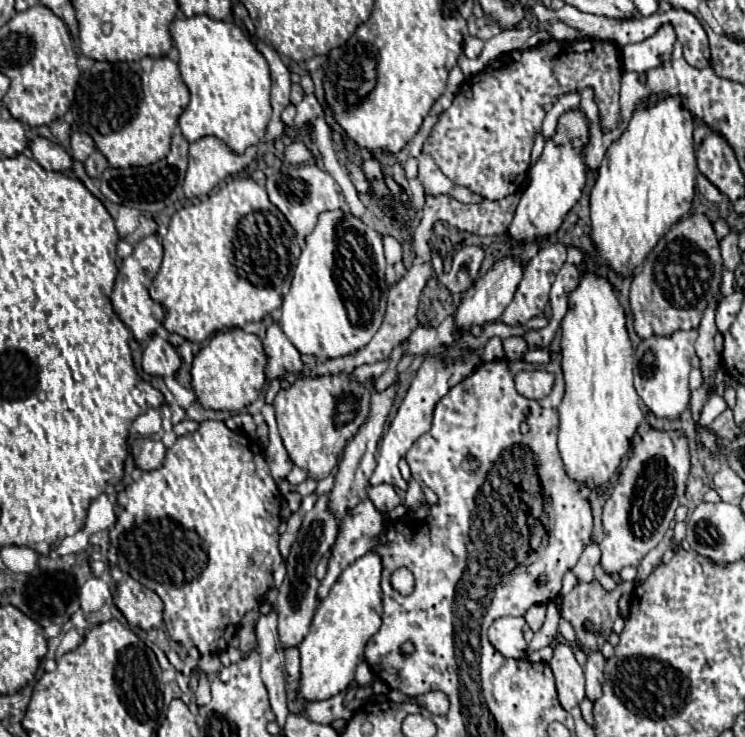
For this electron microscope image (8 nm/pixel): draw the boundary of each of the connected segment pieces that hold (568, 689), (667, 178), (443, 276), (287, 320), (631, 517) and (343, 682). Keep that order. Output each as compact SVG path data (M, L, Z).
M556 644L554 654L550 658L550 668L556 676L556 688L560 696L560 704L564 710L570 710L580 704L584 694L584 670L576 662L568 644Z
M664 96L660 100L656 100L654 106L648 106L646 100L640 102L640 106L634 110L630 122L628 122L628 128L624 130L624 134L614 140L608 150L606 150L606 156L598 168L598 178L596 178L596 184L592 188L592 194L590 194L590 216L592 216L592 240L596 244L596 252L598 252L598 260L602 264L608 264L612 270L624 274L624 276L630 276L634 274L642 262L646 260L646 256L650 254L650 250L656 246L656 242L684 216L688 214L690 206L692 206L692 198L694 198L694 184L696 184L696 156L694 156L694 138L692 138L692 132L694 132L694 116L690 114L690 110L684 108L684 96Z
M464 246L454 254L452 270L443 272L443 260L438 256L438 252L431 250L432 267L442 284L448 286L450 292L466 292L474 280L478 278L480 264L484 260L484 252L478 246Z
M348 208L320 214L314 232L306 238L306 246L302 248L290 292L284 296L282 302L280 326L284 334L290 338L290 342L298 348L298 352L316 358L340 358L362 350L378 332L386 314L388 284L384 278L384 270L386 260L384 260L382 236L376 230L366 226L360 218L354 218L348 212Z
M650 428L642 436L642 440L634 444L630 458L622 466L618 482L614 484L614 490L602 508L604 538L600 542L600 550L602 550L602 568L606 572L618 574L624 566L638 566L640 560L664 538L664 532L670 528L670 522L674 520L674 510L684 500L688 474L690 474L690 448L688 448L688 438L682 430Z
M368 552L350 564L328 598L324 598L314 614L310 634L300 644L302 656L302 680L300 696L314 700L328 700L354 682L356 666L364 660L366 642L378 632L382 624L382 558L376 552Z

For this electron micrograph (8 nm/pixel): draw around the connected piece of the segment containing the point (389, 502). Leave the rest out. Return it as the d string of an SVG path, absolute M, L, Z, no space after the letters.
M388 484L368 486L368 496L380 512L388 512L400 504L400 496L396 494L394 486L388 486Z

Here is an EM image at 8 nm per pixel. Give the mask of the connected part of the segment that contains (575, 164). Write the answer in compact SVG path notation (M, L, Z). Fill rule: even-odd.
M580 106L560 114L554 136L546 140L544 152L528 172L528 186L520 196L518 210L508 228L514 240L534 240L538 236L554 234L560 228L568 210L580 200L588 172L582 154L582 148L588 144L588 130L590 120Z

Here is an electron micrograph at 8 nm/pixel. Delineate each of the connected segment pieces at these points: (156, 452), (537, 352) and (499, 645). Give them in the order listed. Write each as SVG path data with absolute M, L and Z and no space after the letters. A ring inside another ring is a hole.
M138 438L132 444L132 456L140 470L156 470L164 464L166 446L150 438Z
M534 348L534 350L528 350L526 356L524 356L526 362L532 362L532 364L548 364L550 362L550 354L542 348Z
M514 616L498 618L488 630L492 646L506 658L526 658L526 642L522 636L524 624L526 624L524 618Z

